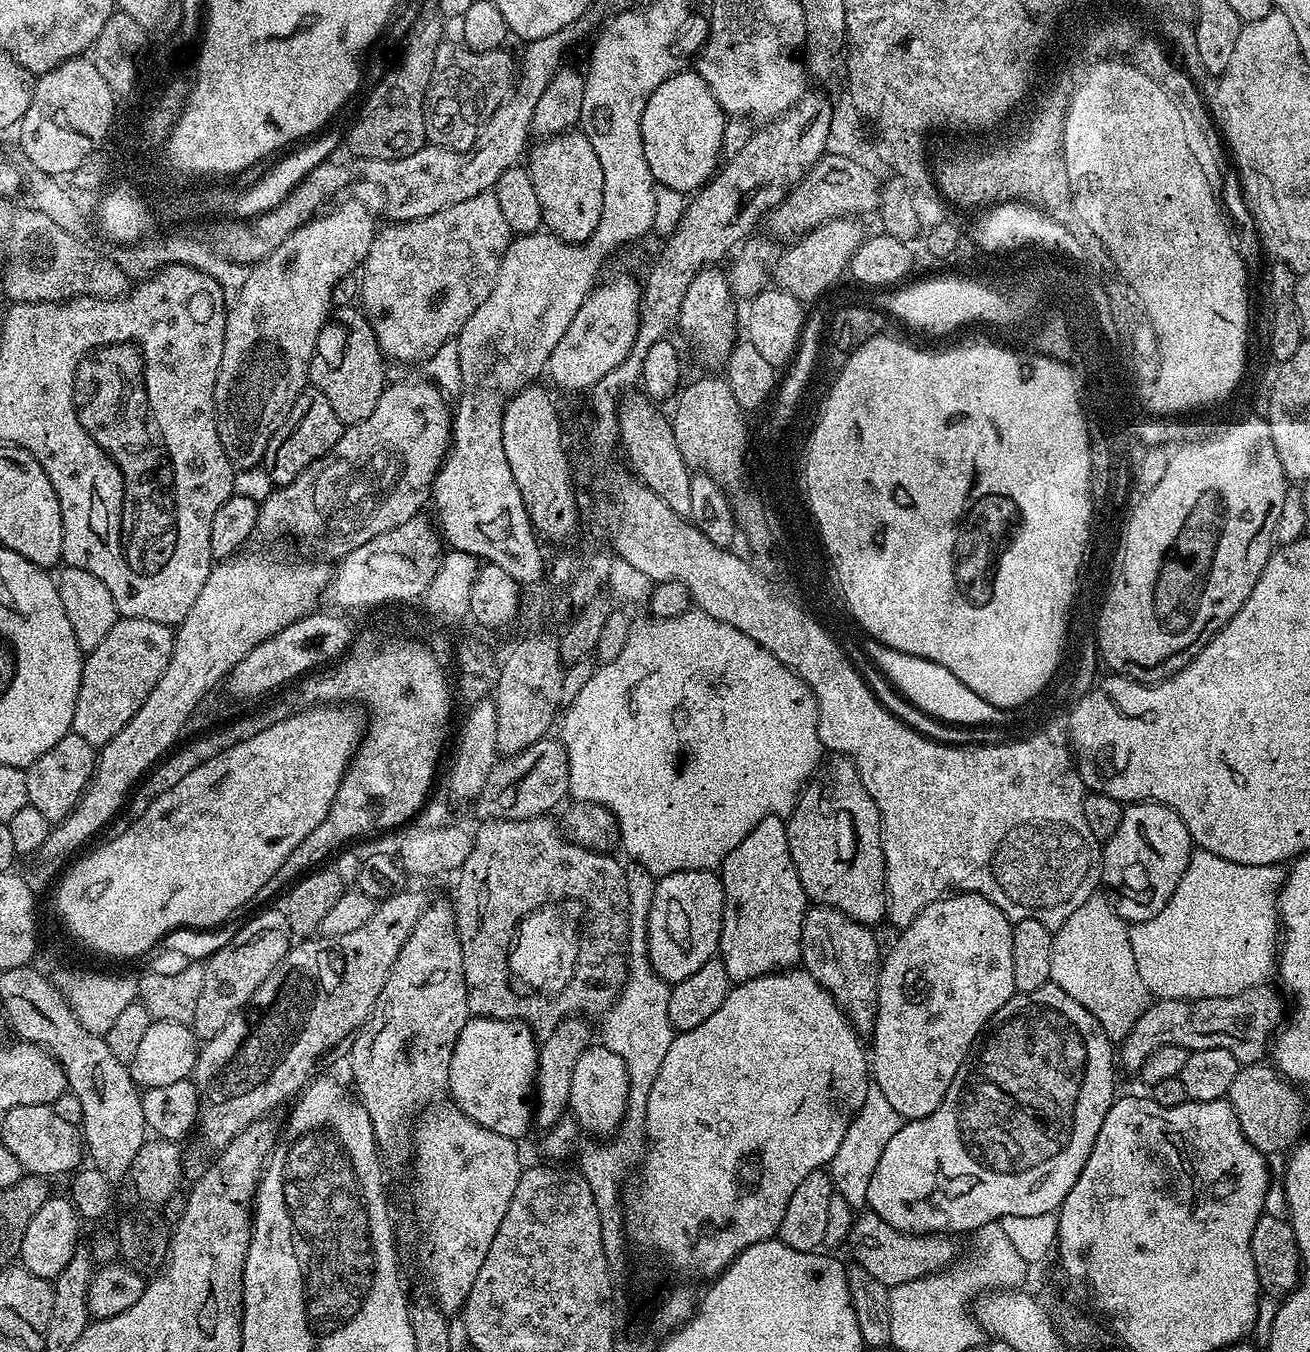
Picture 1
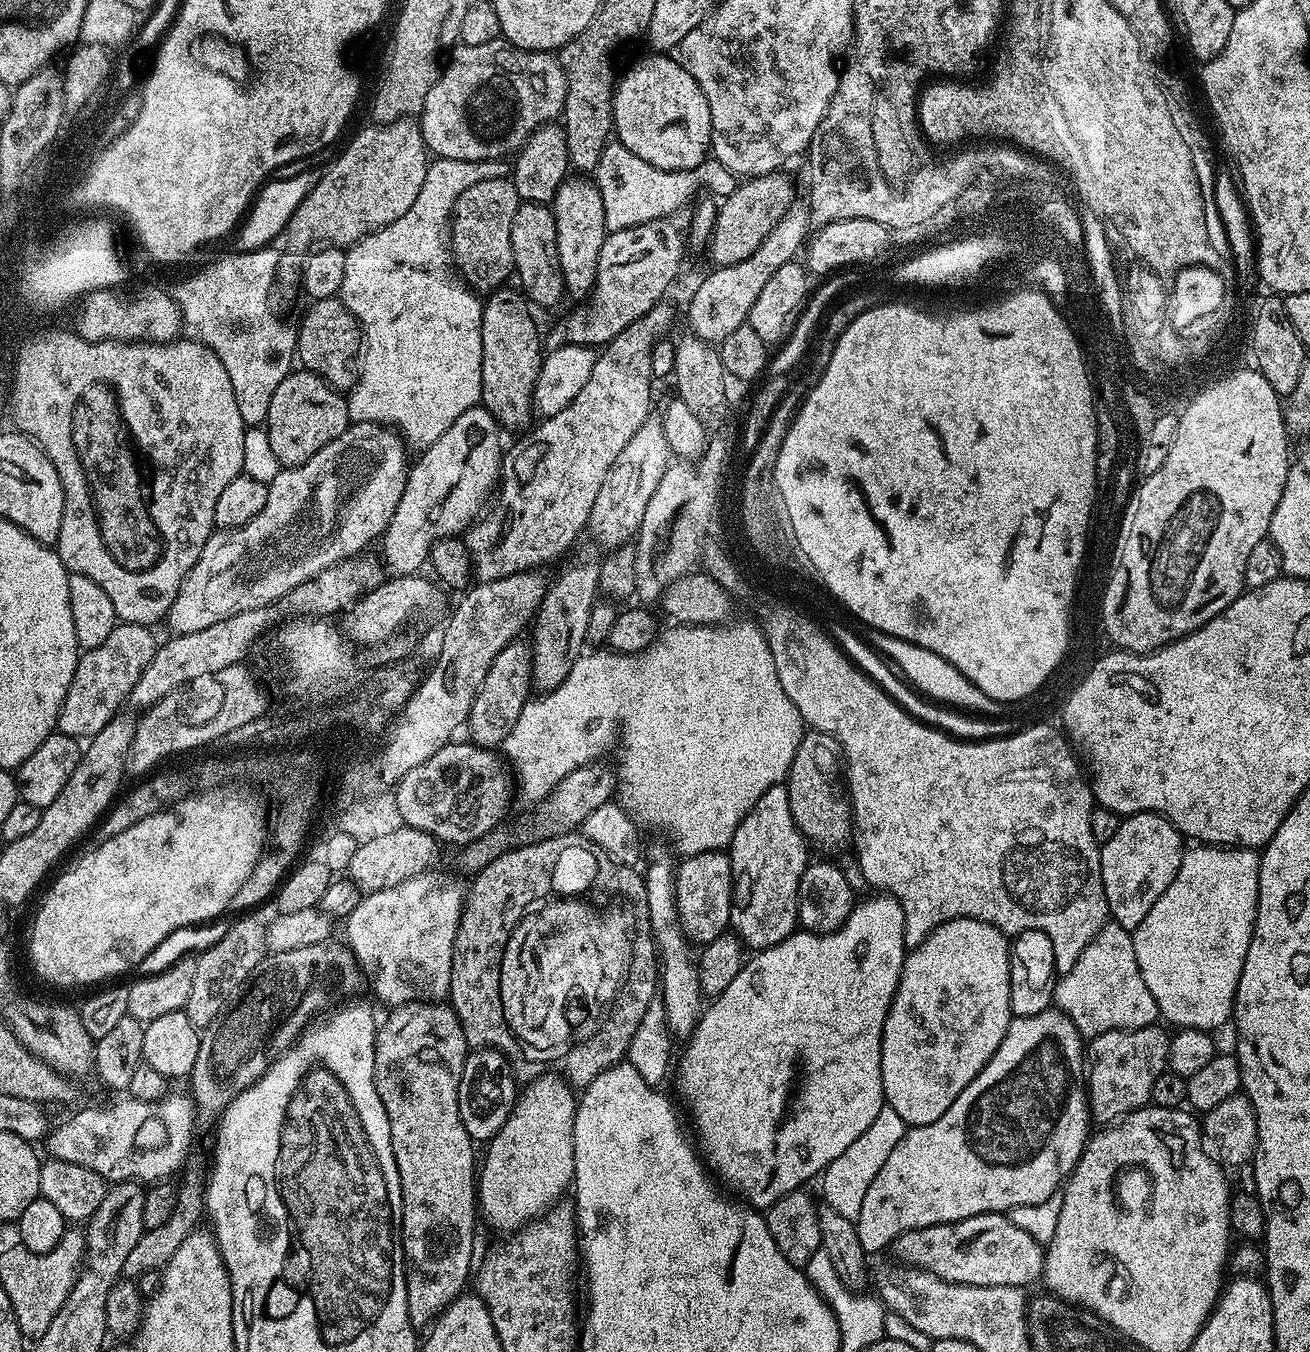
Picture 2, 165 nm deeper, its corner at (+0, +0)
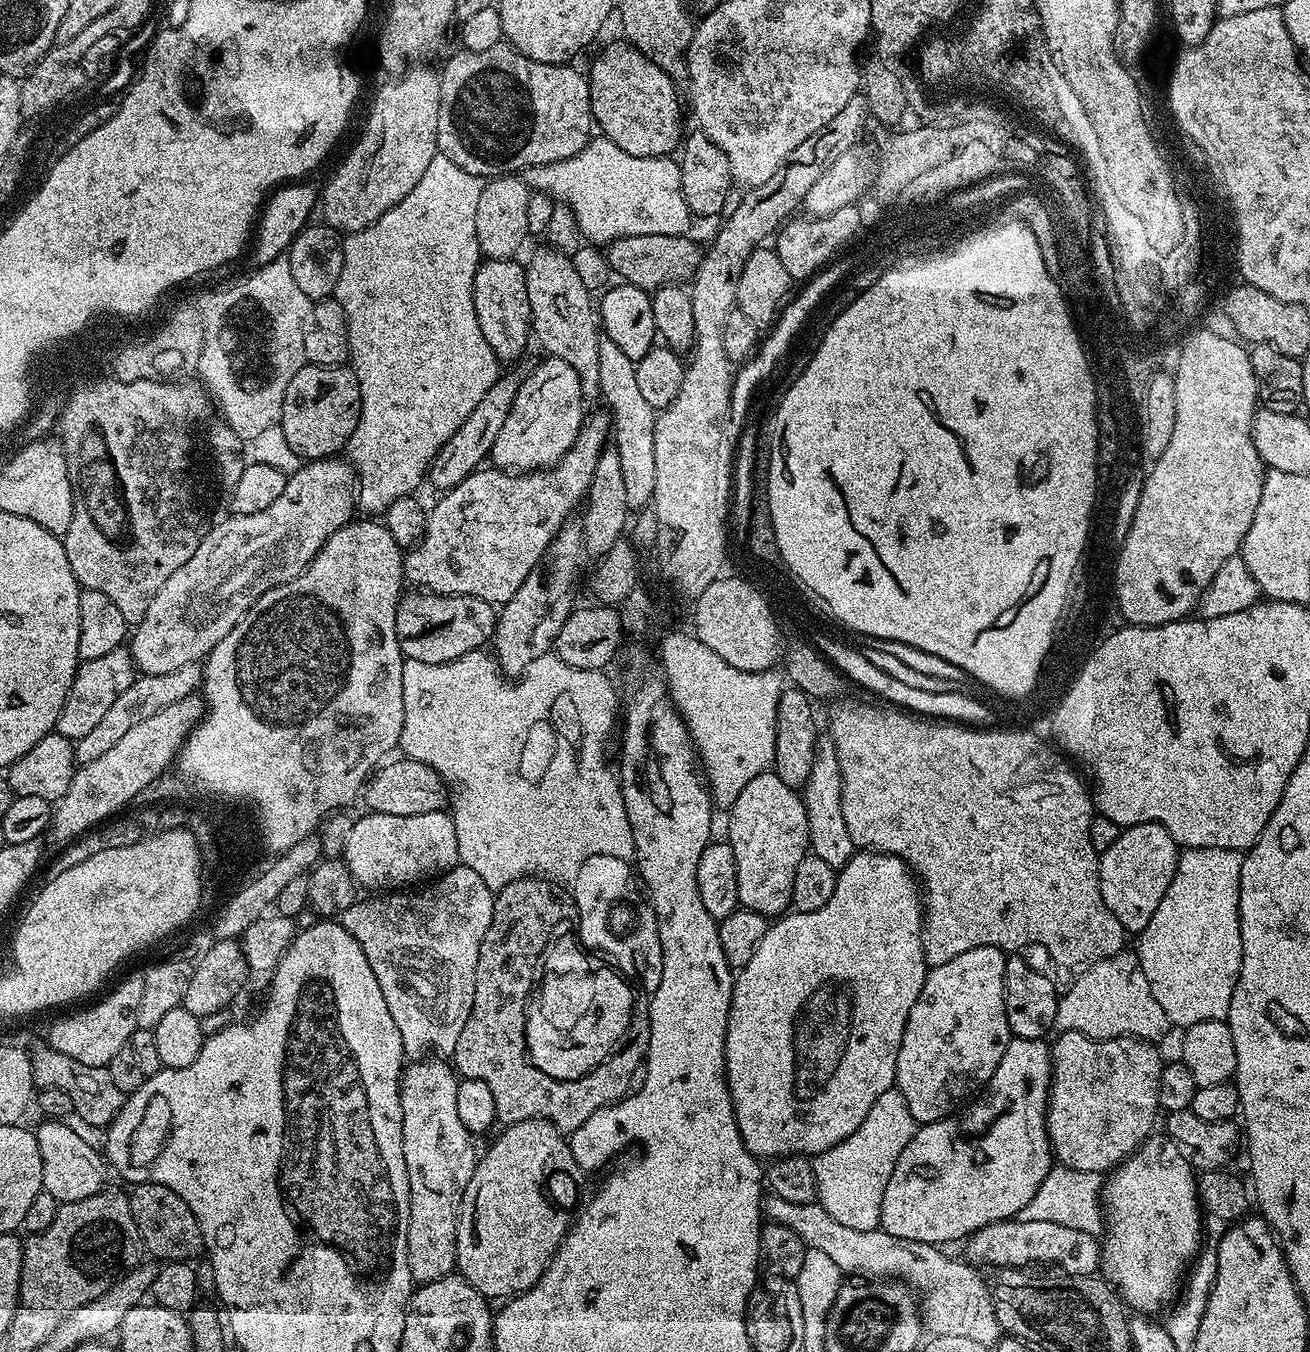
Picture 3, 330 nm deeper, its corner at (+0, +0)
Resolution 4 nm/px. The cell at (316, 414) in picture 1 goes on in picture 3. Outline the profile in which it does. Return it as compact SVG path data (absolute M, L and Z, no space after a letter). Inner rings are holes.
M305 363L294 378L290 378L290 386L286 386L286 394L282 398L280 429L286 434L286 442L290 442L290 450L300 456L301 461L327 460L345 451L348 439L354 434L356 423L360 417L360 391L358 378L351 367L339 364Z

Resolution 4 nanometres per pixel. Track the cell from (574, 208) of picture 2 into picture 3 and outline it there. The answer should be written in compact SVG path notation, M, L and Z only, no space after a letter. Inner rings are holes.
M607 338L601 339L598 346L598 378L600 396L605 400L610 413L610 424L614 429L614 447L622 461L622 475L626 485L628 507L639 510L651 501L654 494L654 430L656 429L657 409L642 398L638 390L636 366L633 360L626 358L618 346Z

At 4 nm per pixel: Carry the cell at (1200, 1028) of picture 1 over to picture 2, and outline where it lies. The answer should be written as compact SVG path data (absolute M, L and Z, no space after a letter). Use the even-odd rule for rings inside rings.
M1159 1023L1145 1028L1119 1028L1091 1037L1086 1048L1088 1110L1097 1125L1108 1126L1145 1107L1151 1101L1154 1082L1168 1068L1170 1032Z

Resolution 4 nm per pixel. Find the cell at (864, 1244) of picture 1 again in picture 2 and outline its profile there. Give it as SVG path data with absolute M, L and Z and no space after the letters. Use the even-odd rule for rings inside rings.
M983 1212L953 1224L910 1230L898 1237L894 1251L901 1265L928 1271L948 1283L1024 1288L1043 1277L1046 1248L1014 1226L1005 1213Z

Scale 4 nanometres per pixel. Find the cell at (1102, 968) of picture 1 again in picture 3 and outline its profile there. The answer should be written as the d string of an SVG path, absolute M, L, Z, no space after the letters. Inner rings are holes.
M1125 950L1105 960L1097 960L1077 976L1080 977L1065 992L1063 989L1056 1002L1055 1027L1060 1032L1086 1034L1091 1040L1134 1036L1138 1040L1160 1042L1170 1031L1166 1010L1158 1006L1150 991L1150 982L1146 982L1146 974L1142 974L1135 951Z

